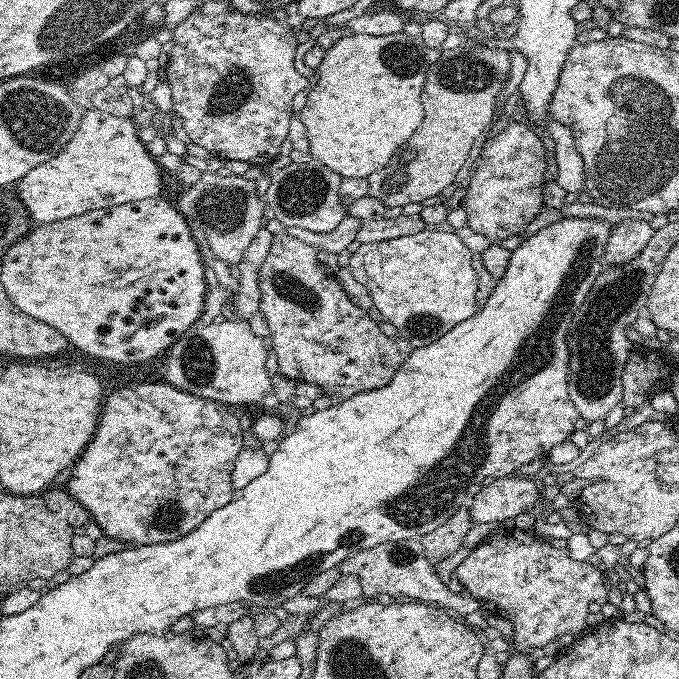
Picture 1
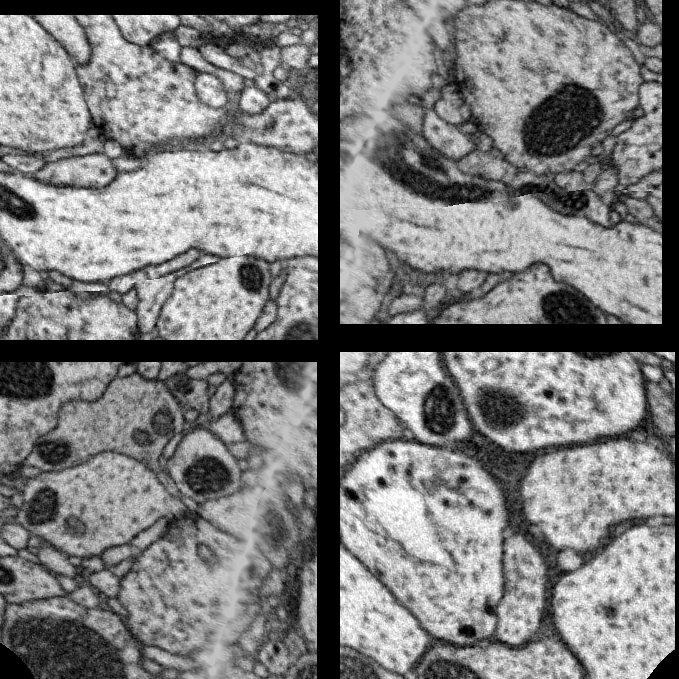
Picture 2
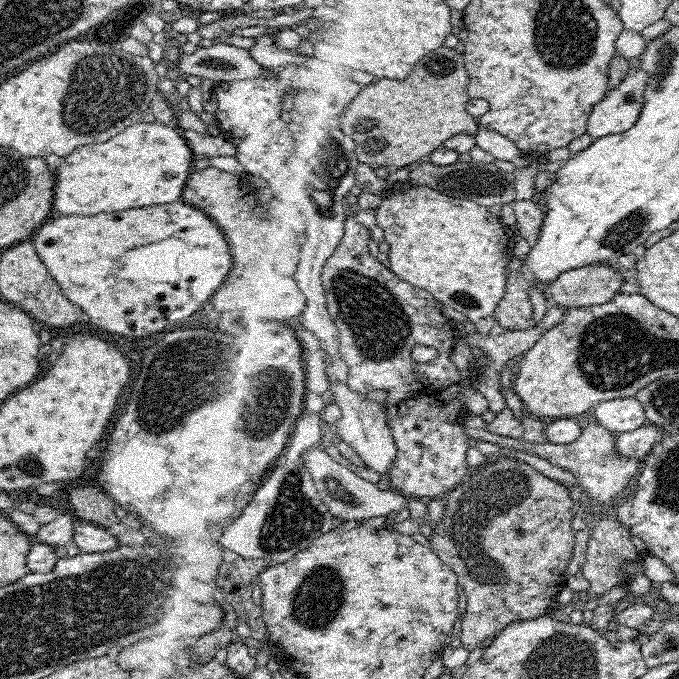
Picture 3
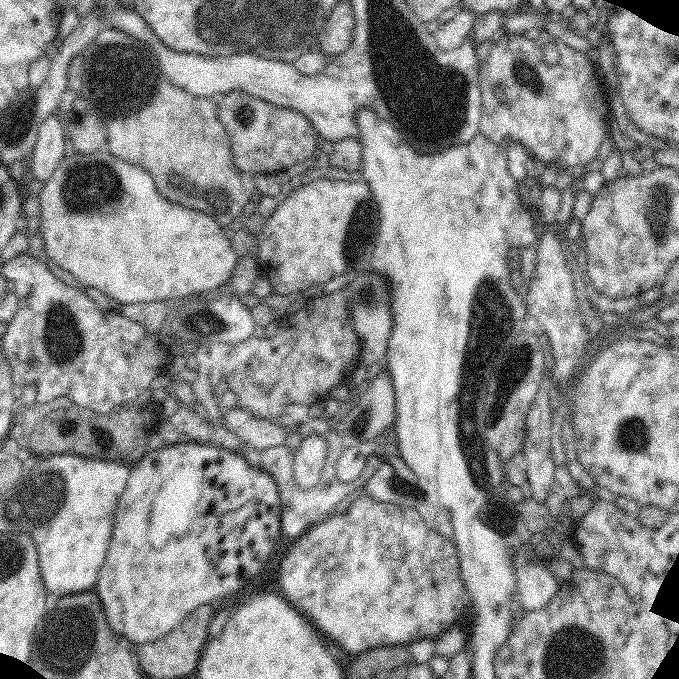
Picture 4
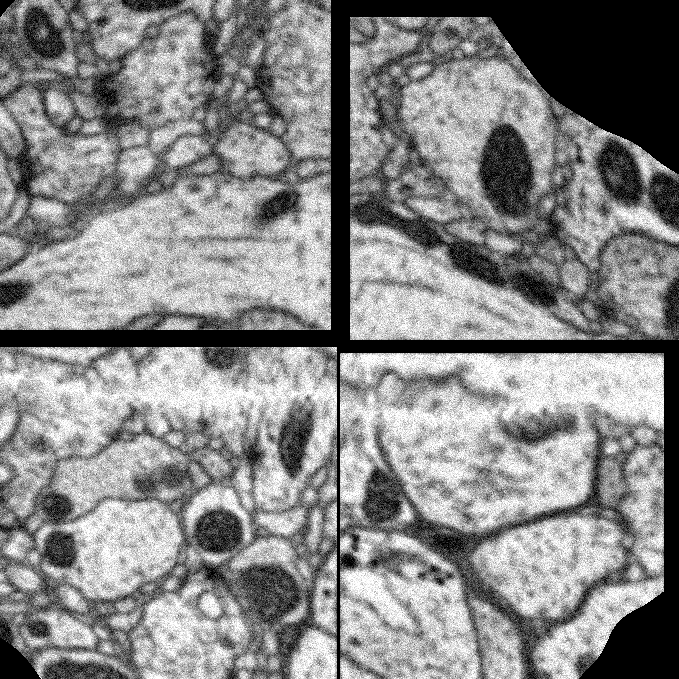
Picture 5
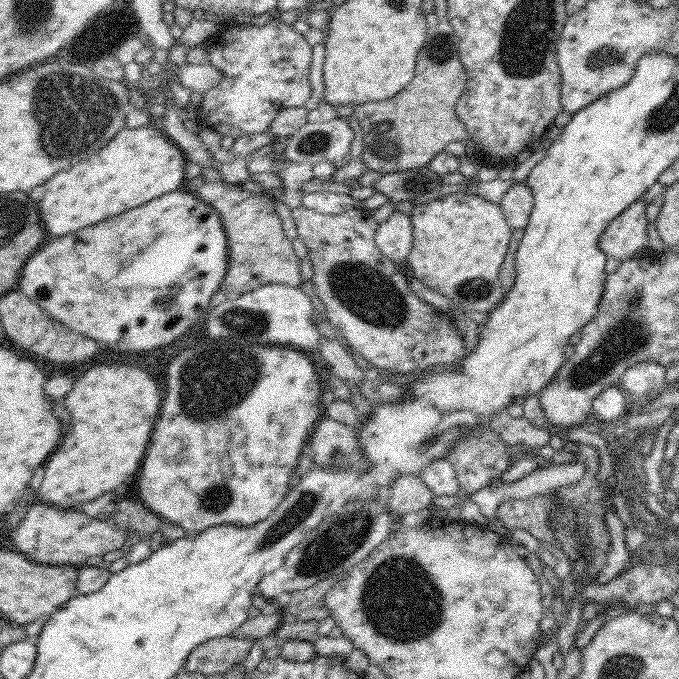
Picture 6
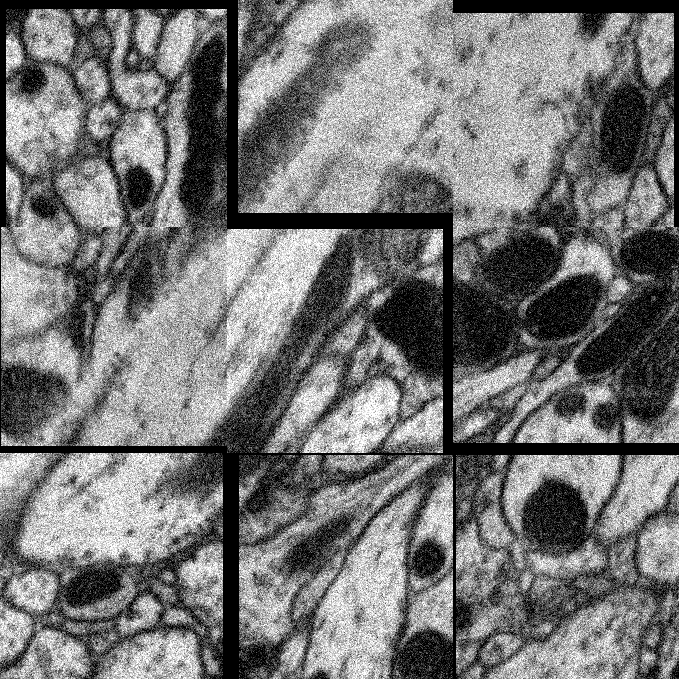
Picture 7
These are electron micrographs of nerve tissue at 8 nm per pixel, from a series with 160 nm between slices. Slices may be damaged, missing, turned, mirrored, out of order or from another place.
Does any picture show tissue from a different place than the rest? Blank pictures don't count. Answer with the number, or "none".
7

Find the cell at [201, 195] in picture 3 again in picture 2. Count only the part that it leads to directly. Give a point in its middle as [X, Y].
[309, 453]

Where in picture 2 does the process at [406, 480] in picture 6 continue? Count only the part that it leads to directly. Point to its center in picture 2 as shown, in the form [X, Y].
[490, 164]

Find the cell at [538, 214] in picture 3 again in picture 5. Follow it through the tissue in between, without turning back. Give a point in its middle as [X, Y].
[119, 370]

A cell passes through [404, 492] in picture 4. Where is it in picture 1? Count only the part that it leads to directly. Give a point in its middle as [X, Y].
[251, 464]

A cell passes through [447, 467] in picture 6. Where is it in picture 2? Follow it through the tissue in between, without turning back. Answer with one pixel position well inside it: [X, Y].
[448, 140]

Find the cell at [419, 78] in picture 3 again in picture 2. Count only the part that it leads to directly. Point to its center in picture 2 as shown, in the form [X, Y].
[145, 418]

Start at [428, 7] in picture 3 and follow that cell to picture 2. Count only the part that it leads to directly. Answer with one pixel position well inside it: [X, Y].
[87, 509]

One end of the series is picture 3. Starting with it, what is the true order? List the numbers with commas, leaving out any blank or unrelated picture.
3, 6, 2, 5, 1, 4

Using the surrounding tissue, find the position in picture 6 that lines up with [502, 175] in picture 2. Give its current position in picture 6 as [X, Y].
[380, 525]

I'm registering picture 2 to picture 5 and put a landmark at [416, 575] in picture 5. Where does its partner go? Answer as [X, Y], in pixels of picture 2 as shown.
[456, 509]

